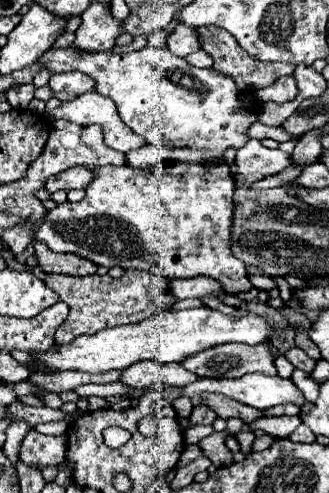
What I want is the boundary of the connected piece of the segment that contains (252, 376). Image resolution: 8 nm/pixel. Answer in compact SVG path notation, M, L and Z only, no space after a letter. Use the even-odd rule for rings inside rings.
M248 373L240 379L200 379L196 383L182 387L180 391L176 391L176 395L186 395L186 397L200 395L200 393L220 393L220 395L226 395L230 399L236 399L236 401L250 405L250 407L256 407L256 409L270 409L278 403L298 403L298 405L304 403L298 387L290 379L280 379L278 375L270 377L264 373Z

